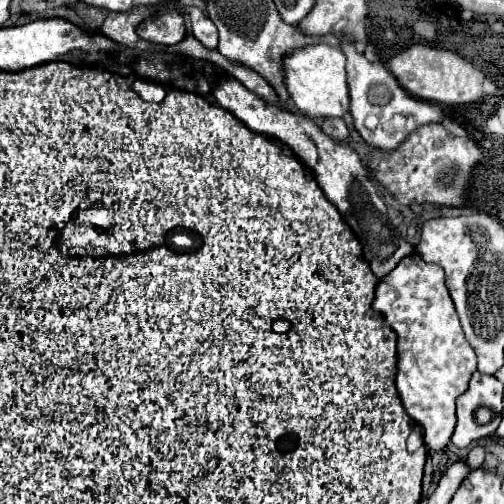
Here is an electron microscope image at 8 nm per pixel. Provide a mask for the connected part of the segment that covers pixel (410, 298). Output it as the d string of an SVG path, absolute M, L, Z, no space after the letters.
M416 253L408 255L378 283L372 307L382 313L386 325L398 335L396 389L400 393L402 405L406 413L424 429L424 445L432 451L444 451L452 439L452 431L456 425L456 397L468 389L468 381L476 371L476 353L464 339L464 331L452 305L452 297L448 295L444 271L440 271L440 267L436 265L424 263Z

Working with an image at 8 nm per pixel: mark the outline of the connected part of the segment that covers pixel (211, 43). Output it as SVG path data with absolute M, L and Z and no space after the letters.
M197 7L189 8L191 31L194 37L209 49L218 45L218 31L214 23Z

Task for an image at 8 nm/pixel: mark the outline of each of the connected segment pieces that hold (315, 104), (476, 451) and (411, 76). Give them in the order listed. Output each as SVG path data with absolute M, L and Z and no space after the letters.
M314 45L298 51L296 49L288 51L284 59L284 73L286 73L284 75L286 89L302 115L310 119L324 119L324 117L344 117L350 113L346 55L340 49L328 45Z
M476 446L472 448L471 451L469 452L466 458L466 463L468 463L468 466L472 470L477 469L481 467L481 465L483 464L485 455L486 455L486 452L484 448L480 446Z
M412 45L410 49L398 53L388 63L392 75L398 79L398 83L412 95L424 101L444 103L444 105L464 105L480 101L484 95L484 73L478 71L470 61L460 57L458 53L446 51L446 49L434 49L428 45Z

